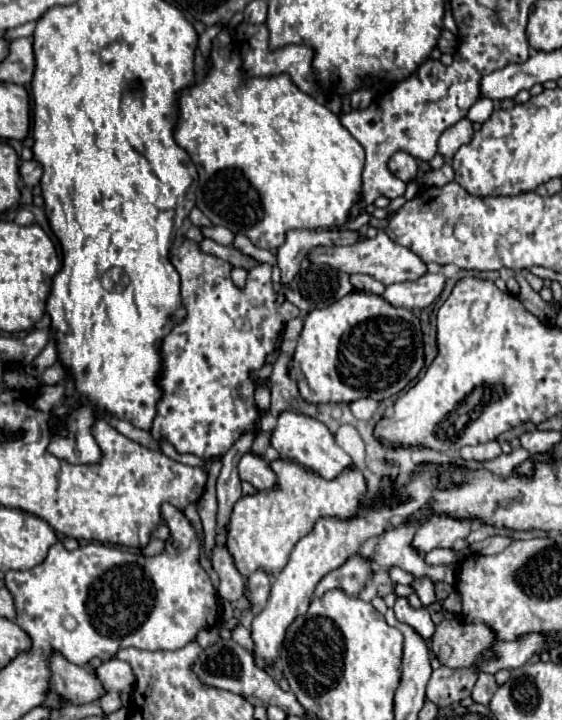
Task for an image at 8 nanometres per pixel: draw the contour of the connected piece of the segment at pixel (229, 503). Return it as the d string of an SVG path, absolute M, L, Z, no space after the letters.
M248 433L248 437L240 437L236 445L222 457L222 469L216 481L216 493L218 493L218 515L216 515L216 545L222 547L226 543L226 525L230 521L230 513L234 503L242 497L240 477L238 477L238 461L244 453L250 451L252 441L256 433Z

